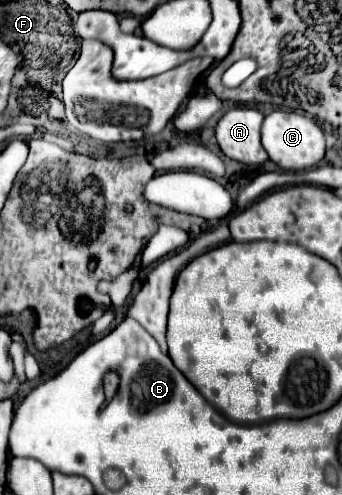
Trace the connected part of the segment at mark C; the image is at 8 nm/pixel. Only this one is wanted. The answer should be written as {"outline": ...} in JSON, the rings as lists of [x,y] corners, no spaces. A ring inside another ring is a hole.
{"outline":[[[272,111],[262,123],[262,145],[268,157],[286,171],[302,171],[318,165],[326,151],[326,139],[320,125],[300,111]]]}

